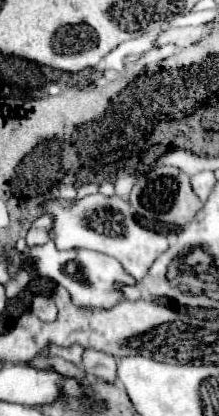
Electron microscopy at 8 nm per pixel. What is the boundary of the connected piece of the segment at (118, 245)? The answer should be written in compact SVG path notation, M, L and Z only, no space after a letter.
M100 193L88 195L80 201L62 201L62 199L52 199L44 201L46 211L54 215L54 231L52 239L58 249L92 249L104 255L110 255L118 259L124 267L126 273L130 273L134 279L144 277L152 261L162 255L168 249L168 241L164 235L148 231L140 227L134 219L132 213L128 211L130 205L124 205L120 197L102 197Z

